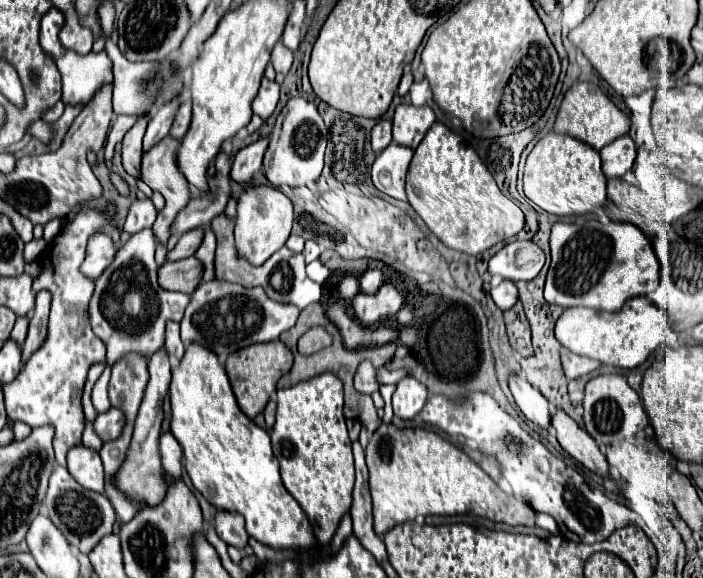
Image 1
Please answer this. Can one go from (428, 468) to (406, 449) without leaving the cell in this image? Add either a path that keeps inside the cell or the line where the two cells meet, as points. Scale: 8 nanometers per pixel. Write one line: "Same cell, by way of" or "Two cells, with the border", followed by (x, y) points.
Same cell, by way of (423, 464), (413, 455)

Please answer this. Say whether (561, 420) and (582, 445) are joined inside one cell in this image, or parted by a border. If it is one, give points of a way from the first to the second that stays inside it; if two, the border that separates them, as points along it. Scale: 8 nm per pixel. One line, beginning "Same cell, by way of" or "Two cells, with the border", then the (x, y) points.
Same cell, by way of (570, 433)

